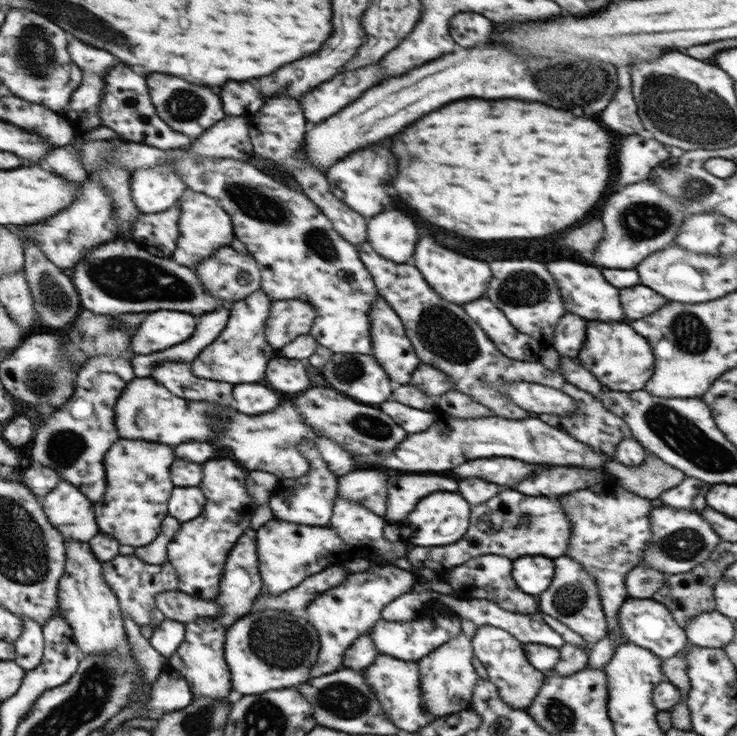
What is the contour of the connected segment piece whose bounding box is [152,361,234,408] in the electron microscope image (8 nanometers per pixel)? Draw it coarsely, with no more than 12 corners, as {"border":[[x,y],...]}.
{"border":[[160,362],[154,380],[186,400],[234,408],[233,385],[192,374],[184,362]]}

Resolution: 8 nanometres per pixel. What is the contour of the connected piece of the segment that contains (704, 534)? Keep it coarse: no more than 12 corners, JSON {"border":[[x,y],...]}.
{"border":[[701,511],[650,512],[640,565],[690,572],[721,540]]}

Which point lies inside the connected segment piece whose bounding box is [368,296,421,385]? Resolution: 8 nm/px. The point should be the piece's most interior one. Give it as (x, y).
(393, 350)

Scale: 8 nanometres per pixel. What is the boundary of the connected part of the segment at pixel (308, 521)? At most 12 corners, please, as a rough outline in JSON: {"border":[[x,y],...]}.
{"border":[[310,440],[306,475],[279,479],[276,519],[328,527],[339,477]]}

